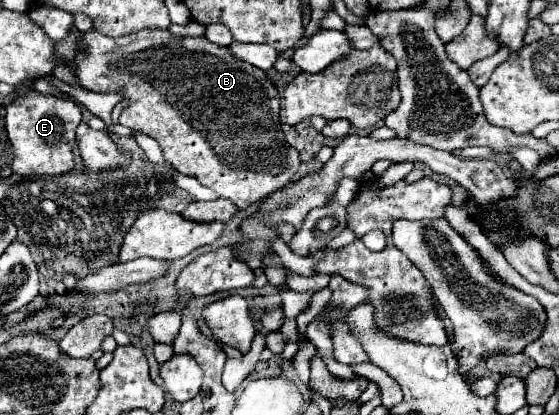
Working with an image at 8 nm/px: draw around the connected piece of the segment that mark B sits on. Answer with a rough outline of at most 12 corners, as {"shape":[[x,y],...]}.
{"shape":[[82,33],[74,75],[248,209],[300,167],[266,73],[206,37]]}

